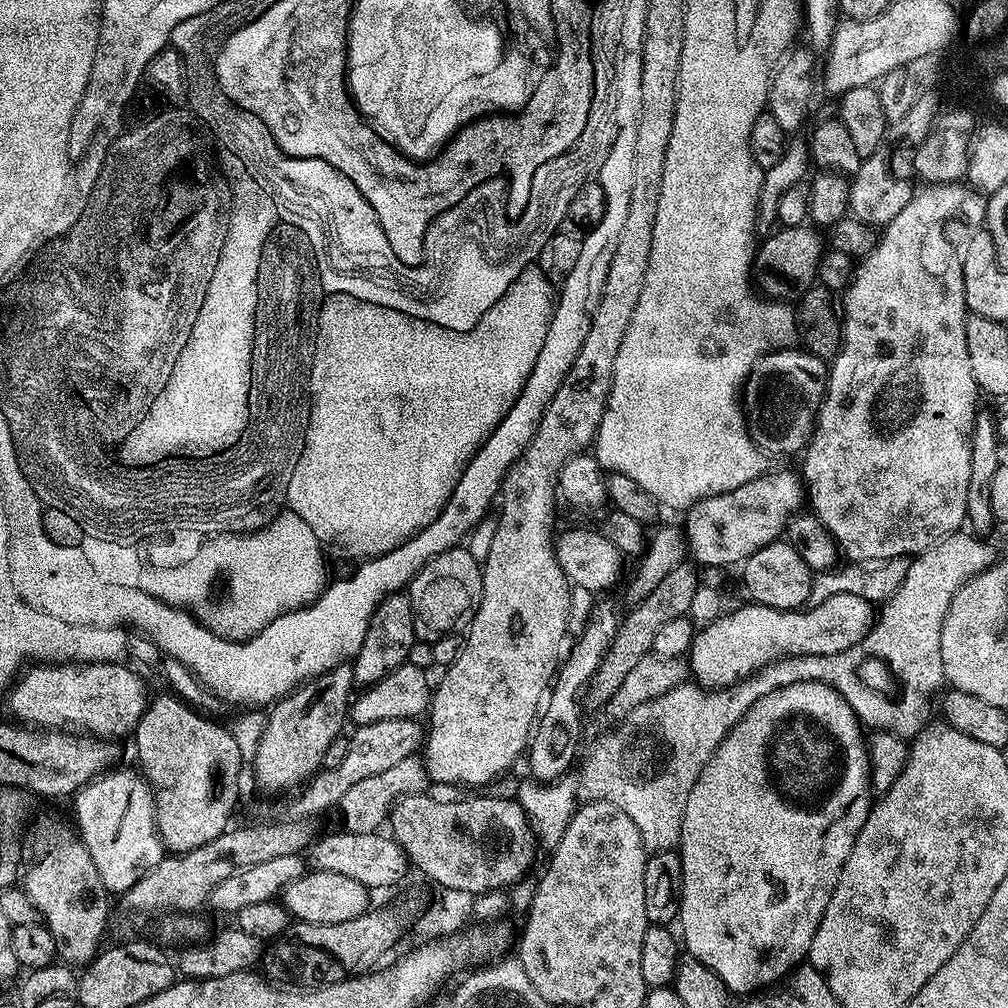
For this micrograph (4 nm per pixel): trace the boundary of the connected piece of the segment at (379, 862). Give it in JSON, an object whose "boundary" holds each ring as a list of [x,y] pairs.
{"boundary":[[[337,831],[330,833],[329,836],[321,835],[313,839],[310,845],[310,853],[312,852],[310,864],[313,869],[346,874],[346,878],[354,878],[365,888],[375,890],[394,883],[407,868],[410,868],[410,861],[405,855],[403,846],[391,835],[382,836],[379,831],[372,833]]]}

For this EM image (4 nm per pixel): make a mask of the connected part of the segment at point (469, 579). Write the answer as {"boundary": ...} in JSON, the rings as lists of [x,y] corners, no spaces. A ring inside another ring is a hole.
{"boundary":[[[429,559],[427,563],[430,566],[426,574],[428,588],[424,598],[418,602],[418,614],[412,618],[412,621],[417,639],[426,640],[432,644],[443,636],[465,629],[471,623],[475,611],[480,607],[484,577],[478,562],[475,564],[433,562]],[[432,566],[434,566],[434,582],[432,582]]]}

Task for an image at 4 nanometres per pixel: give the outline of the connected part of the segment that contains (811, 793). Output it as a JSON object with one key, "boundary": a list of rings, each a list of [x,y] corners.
{"boundary":[[[799,680],[796,684],[775,688],[765,696],[756,696],[747,712],[728,729],[686,798],[684,814],[680,817],[678,845],[682,866],[678,925],[680,924],[681,930],[684,931],[683,947],[712,970],[728,988],[729,993],[752,994],[765,986],[771,986],[783,980],[807,957],[808,947],[836,888],[842,866],[874,803],[873,797],[868,797],[868,792],[870,793],[868,746],[865,733],[860,733],[860,730],[862,731],[860,717],[831,684],[821,684],[819,680]]]}

